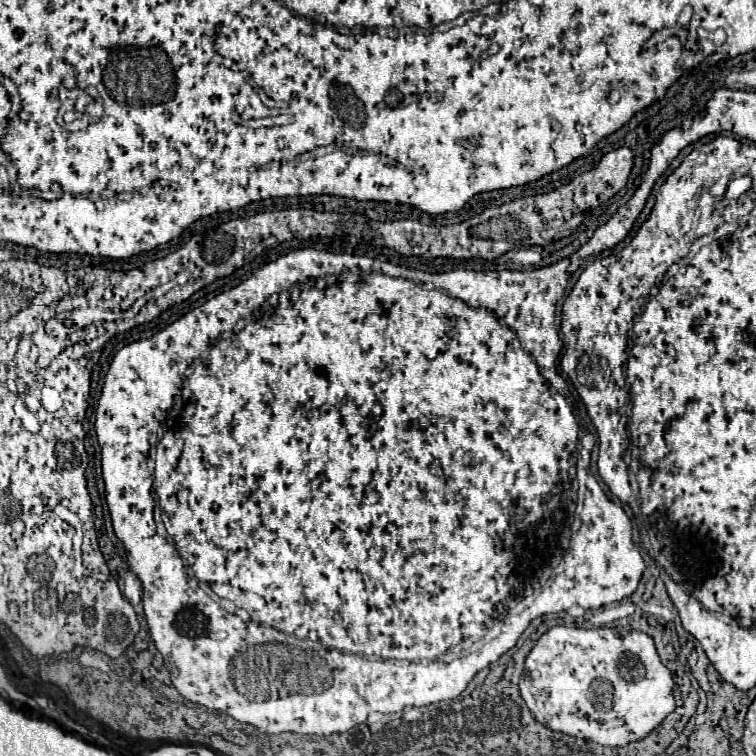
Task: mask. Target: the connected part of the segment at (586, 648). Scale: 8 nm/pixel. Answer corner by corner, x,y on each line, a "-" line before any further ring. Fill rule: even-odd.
557,625
547,629
525,659
519,693
531,715
551,731
589,739
605,747
623,747
643,739
677,707
673,699
673,679
669,669
661,663
653,639
635,629
619,631
615,627
579,629

